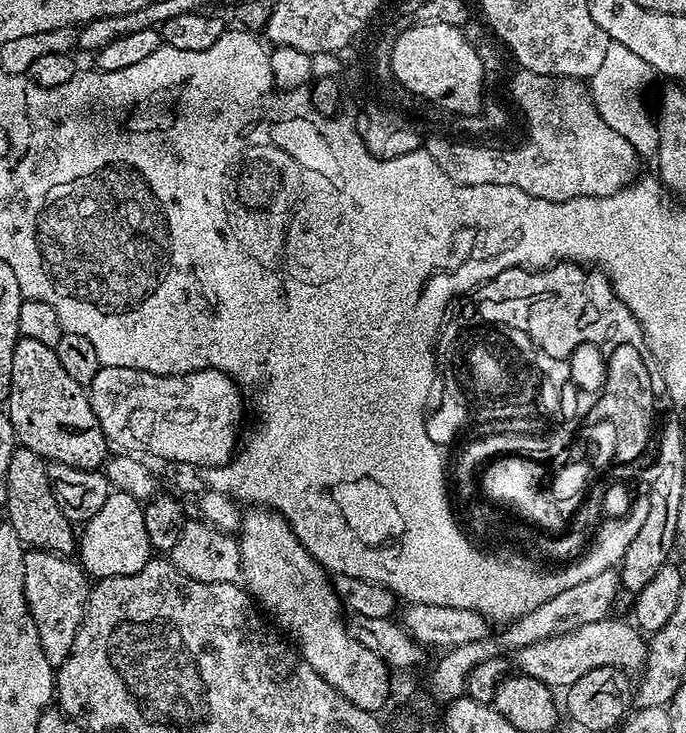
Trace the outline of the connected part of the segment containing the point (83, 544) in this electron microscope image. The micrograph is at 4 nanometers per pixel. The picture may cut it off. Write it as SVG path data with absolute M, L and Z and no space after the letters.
M109 491L102 510L94 514L78 532L78 563L92 578L138 574L142 566L153 559L154 549L150 546L150 534L146 534L144 504L128 492Z

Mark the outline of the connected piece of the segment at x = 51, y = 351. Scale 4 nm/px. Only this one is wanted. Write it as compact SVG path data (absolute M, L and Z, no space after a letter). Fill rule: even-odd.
M34 338L17 339L14 346L12 385L8 391L6 411L16 431L17 441L23 447L34 450L34 454L43 456L45 461L57 460L75 468L99 469L109 459L110 441L105 438L102 426L92 409L92 403L88 401L85 385L74 382L74 378L66 374L62 362L58 362L55 348L42 346L42 342L34 342Z

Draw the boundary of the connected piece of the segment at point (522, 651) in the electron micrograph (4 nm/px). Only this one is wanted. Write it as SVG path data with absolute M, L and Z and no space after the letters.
M605 618L589 624L577 624L571 630L561 630L554 636L534 642L530 646L515 649L516 664L521 673L538 678L553 690L567 690L582 674L596 670L598 666L614 666L629 674L636 674L644 667L648 645L635 623Z

